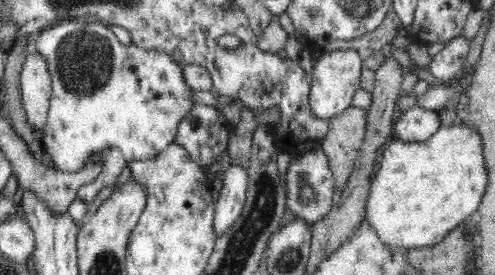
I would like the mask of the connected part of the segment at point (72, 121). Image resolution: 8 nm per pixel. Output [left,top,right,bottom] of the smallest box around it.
[34,22,196,171]

